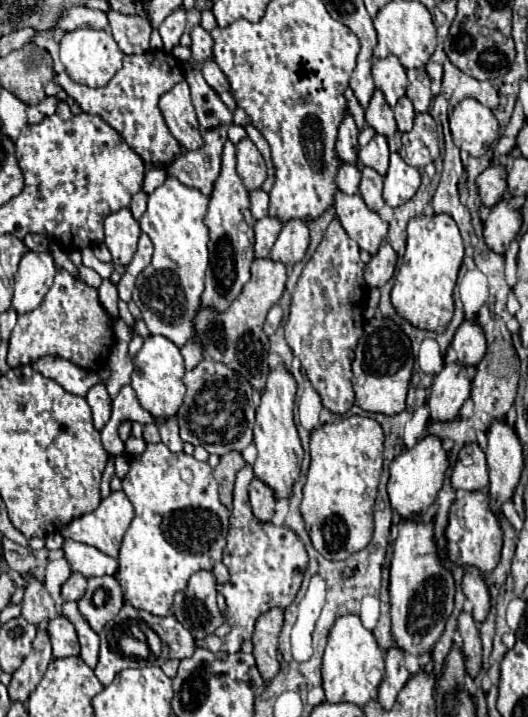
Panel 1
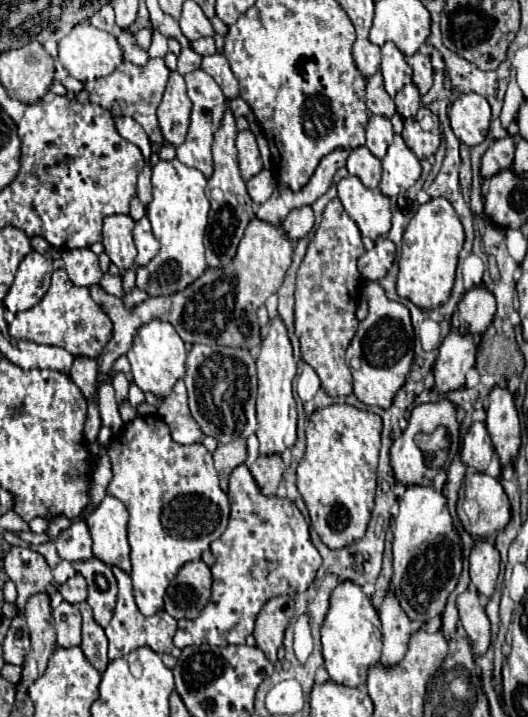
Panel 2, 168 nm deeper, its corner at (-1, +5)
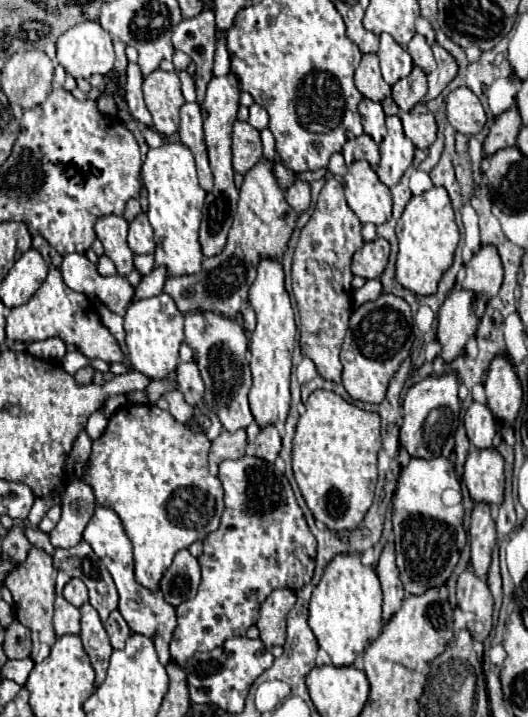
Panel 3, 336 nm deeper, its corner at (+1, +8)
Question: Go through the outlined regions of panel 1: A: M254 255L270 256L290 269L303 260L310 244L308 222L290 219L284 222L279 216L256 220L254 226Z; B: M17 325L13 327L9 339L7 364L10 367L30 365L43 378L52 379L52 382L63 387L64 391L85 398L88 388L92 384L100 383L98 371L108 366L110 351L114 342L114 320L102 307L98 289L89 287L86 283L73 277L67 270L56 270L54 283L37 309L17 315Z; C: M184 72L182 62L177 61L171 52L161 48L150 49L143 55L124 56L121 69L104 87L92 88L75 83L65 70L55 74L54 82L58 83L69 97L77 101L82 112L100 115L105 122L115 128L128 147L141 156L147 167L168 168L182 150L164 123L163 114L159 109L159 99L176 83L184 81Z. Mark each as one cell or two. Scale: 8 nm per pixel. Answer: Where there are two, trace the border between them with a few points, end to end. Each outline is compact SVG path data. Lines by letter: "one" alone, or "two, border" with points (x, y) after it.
A: two, border (285, 222), (274, 240), (269, 252), (270, 255)
B: two, border (28, 364), (39, 356), (51, 354), (62, 356), (84, 369), (97, 372)
C: one

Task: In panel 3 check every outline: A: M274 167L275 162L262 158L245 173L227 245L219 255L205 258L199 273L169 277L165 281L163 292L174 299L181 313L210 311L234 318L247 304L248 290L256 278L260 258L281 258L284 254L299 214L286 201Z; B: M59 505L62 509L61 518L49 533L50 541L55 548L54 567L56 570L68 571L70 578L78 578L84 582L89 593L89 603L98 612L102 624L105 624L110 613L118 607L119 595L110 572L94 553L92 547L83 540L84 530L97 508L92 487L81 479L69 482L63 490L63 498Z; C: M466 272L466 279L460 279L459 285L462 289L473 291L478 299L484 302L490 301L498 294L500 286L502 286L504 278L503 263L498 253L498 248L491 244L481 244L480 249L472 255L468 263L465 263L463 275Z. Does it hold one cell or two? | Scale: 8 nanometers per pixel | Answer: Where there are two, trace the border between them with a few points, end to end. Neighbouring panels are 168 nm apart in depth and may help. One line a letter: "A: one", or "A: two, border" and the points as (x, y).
A: one
B: two, border (82, 540), (68, 548), (55, 548)
C: one

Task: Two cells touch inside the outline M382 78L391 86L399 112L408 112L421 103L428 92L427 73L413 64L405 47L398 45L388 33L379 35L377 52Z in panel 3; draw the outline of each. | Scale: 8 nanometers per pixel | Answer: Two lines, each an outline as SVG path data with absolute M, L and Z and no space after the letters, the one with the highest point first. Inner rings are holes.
M388 33L379 35L379 48L377 52L381 67L382 78L389 86L410 75L415 67L413 59L405 47L398 45Z
M418 66L412 68L410 75L399 79L391 86L391 96L394 98L399 112L408 112L414 105L421 103L428 92L427 73Z

